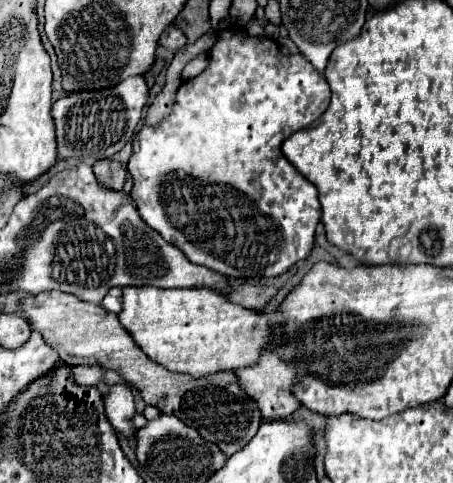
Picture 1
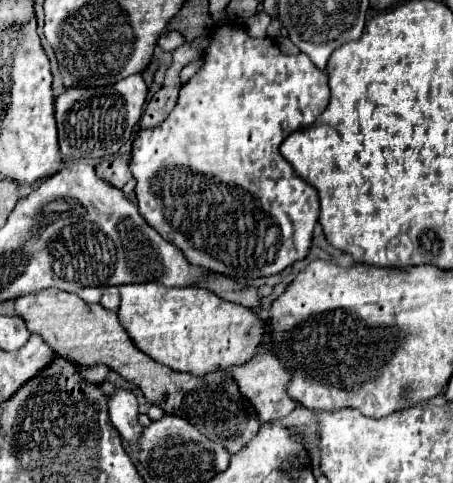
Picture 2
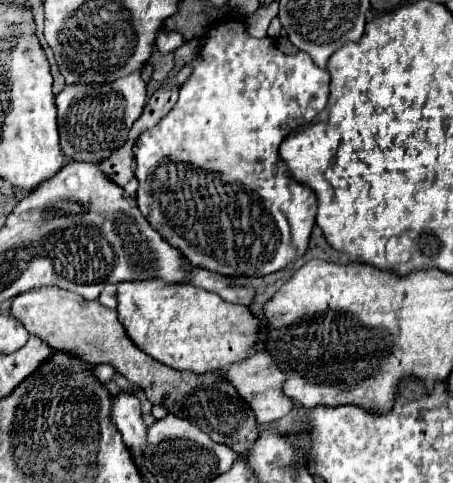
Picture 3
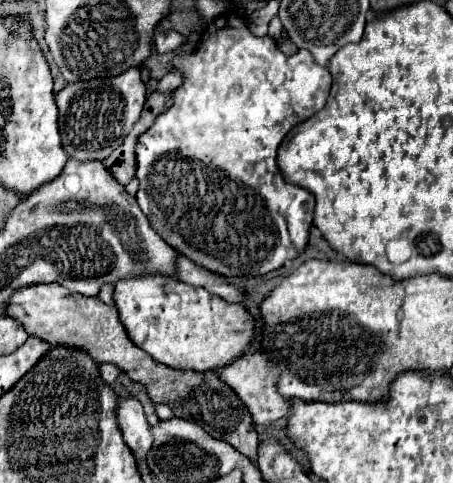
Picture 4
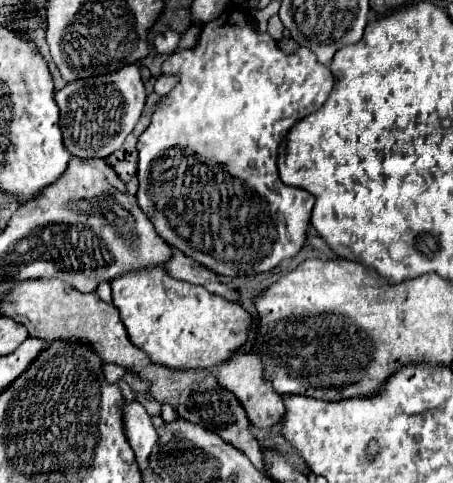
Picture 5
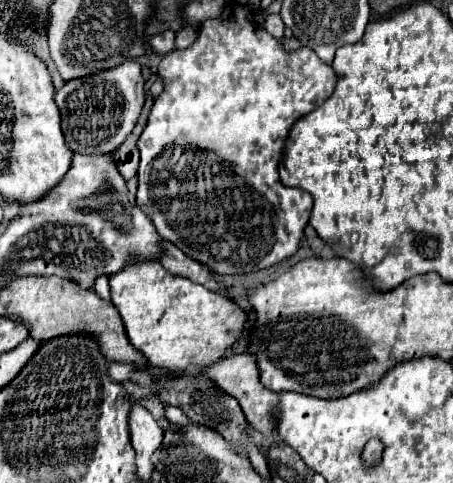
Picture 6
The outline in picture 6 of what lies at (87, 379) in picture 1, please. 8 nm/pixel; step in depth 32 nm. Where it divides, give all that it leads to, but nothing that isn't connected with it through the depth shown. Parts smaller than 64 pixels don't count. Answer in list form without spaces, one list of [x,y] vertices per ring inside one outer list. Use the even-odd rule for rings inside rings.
[[[114,362],[114,364],[110,366],[110,370],[108,370],[110,378],[116,380],[116,382],[124,382],[124,380],[128,380],[132,374],[136,374],[136,372],[138,372],[138,368],[136,368],[134,364],[122,364],[122,362]]]

